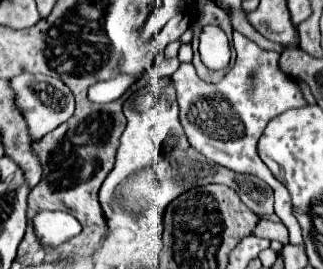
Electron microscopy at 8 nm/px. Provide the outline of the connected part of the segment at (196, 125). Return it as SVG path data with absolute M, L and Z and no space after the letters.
M235 29L233 39L237 49L237 61L219 83L205 83L203 79L199 79L191 63L181 63L179 69L173 73L181 125L189 139L189 145L195 147L201 155L205 155L209 161L227 167L235 173L257 175L259 179L269 183L275 191L275 215L289 229L289 243L303 245L301 229L297 225L297 219L293 217L289 193L285 185L281 185L281 181L277 181L273 173L269 173L267 165L261 161L257 153L257 141L265 125L273 117L281 115L287 109L305 105L305 99L297 81L279 69L279 53L257 47L253 41L249 41Z

